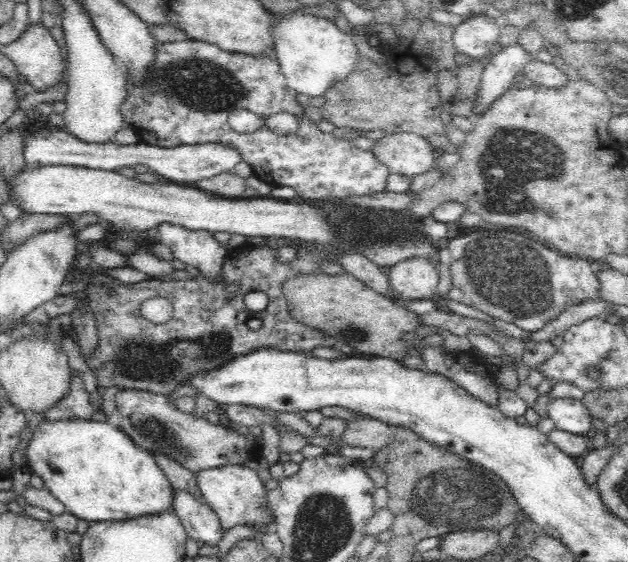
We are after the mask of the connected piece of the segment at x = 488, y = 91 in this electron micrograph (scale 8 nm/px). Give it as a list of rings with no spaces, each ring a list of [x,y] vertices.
[[[518,42],[503,47],[500,52],[493,55],[483,70],[474,117],[481,116],[485,108],[489,108],[489,104],[507,90],[509,83],[515,80],[517,72],[533,60],[537,60],[536,55],[527,51]]]

